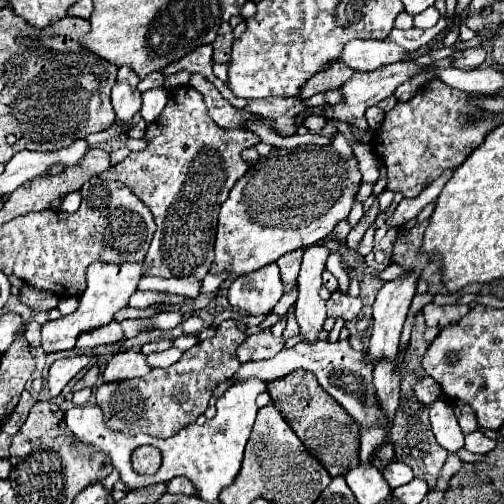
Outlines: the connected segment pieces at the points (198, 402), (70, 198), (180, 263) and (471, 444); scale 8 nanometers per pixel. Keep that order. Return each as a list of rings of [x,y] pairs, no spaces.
[[[223,320],[217,326],[215,336],[185,350],[179,362],[171,364],[169,368],[153,368],[141,378],[101,384],[95,398],[107,418],[107,426],[125,434],[143,432],[157,438],[169,438],[183,426],[193,424],[197,416],[205,412],[211,390],[239,368],[241,362],[237,360],[235,350],[243,340],[245,334],[237,328],[237,322]]]
[[[71,192],[71,194],[63,196],[59,210],[63,210],[63,212],[75,212],[79,208],[79,202],[81,202],[81,194],[79,192]]]
[[[189,86],[171,92],[161,115],[148,125],[146,136],[149,138],[149,146],[143,152],[131,152],[123,162],[107,170],[103,178],[123,182],[151,210],[155,218],[157,230],[149,246],[149,252],[145,256],[145,266],[149,266],[149,274],[145,276],[161,276],[161,278],[187,276],[187,278],[203,280],[213,262],[219,206],[225,202],[235,182],[247,172],[241,152],[249,146],[259,144],[261,140],[257,134],[245,128],[225,130],[217,126],[209,118],[201,94]]]
[[[479,430],[465,436],[465,450],[473,452],[473,454],[489,454],[493,448],[495,448],[495,440],[489,440]]]

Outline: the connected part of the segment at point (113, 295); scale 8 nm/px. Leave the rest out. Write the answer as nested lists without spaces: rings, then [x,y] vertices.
[[[93,262],[87,268],[87,290],[79,296],[79,306],[73,314],[61,316],[59,320],[49,320],[41,326],[41,338],[43,338],[43,350],[45,352],[59,352],[59,350],[71,350],[75,348],[77,338],[83,334],[83,330],[97,330],[105,324],[109,324],[117,310],[127,306],[129,296],[135,292],[139,278],[143,276],[143,264],[103,264]]]

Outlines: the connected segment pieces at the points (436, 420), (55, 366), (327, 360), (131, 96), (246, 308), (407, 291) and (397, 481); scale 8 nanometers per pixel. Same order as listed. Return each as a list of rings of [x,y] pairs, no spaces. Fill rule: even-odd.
[[[437,400],[429,406],[429,418],[431,418],[431,430],[437,438],[437,442],[449,450],[449,452],[457,452],[459,448],[463,448],[463,434],[461,428],[457,424],[453,406],[445,400]]]
[[[81,354],[81,356],[71,356],[71,358],[61,358],[55,360],[47,372],[47,388],[51,398],[59,396],[61,390],[67,386],[67,382],[85,366],[89,364],[89,356]]]
[[[319,340],[315,346],[309,346],[305,342],[299,342],[293,348],[283,348],[277,356],[269,360],[259,360],[259,362],[245,362],[241,368],[231,376],[231,382],[243,382],[245,378],[261,378],[261,382],[271,382],[277,378],[287,376],[289,372],[303,368],[309,370],[317,376],[321,388],[333,396],[359,424],[373,424],[377,418],[381,418],[381,410],[375,402],[373,394],[373,366],[363,364],[365,352],[355,352],[349,344],[349,340],[339,340],[335,344]]]
[[[117,82],[111,90],[113,110],[119,122],[131,122],[133,114],[141,108],[141,92],[131,90],[127,82]]]
[[[273,262],[261,270],[235,278],[229,286],[229,304],[251,316],[269,314],[283,296],[279,266]]]
[[[407,272],[405,278],[397,278],[391,282],[385,282],[383,288],[379,290],[375,304],[373,304],[373,328],[371,328],[371,338],[369,338],[369,350],[367,350],[367,358],[365,362],[379,362],[379,360],[397,360],[399,354],[399,336],[403,330],[403,322],[407,318],[409,306],[411,306],[411,298],[415,296],[415,282],[417,282],[419,274],[417,272]]]
[[[391,462],[383,470],[383,478],[387,480],[387,484],[391,488],[397,488],[397,486],[403,486],[403,484],[411,482],[415,476],[413,476],[413,470],[409,470],[407,464],[403,464],[403,462]]]

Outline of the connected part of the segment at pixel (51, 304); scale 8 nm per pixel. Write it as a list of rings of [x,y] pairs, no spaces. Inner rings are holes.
[[[23,286],[21,288],[21,294],[19,294],[19,300],[23,302],[23,304],[27,304],[29,308],[33,308],[33,310],[51,310],[51,308],[55,308],[57,306],[57,302],[59,302],[59,296],[55,296],[53,292],[45,292],[45,290],[35,290],[35,288],[31,288],[31,286]]]

